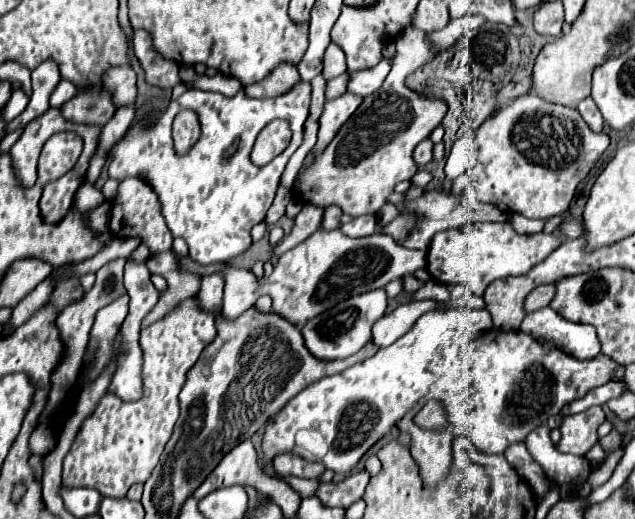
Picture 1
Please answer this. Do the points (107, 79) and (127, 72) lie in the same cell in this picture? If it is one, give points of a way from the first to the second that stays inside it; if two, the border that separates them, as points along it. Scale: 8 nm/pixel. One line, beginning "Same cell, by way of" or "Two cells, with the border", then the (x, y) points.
Same cell, by way of (117, 78)

